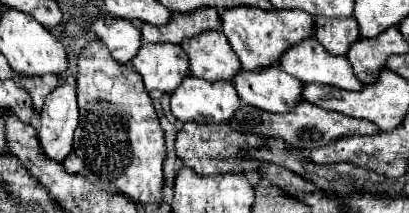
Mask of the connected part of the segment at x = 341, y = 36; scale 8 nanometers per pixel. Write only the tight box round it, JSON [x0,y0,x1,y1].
[315,17,359,55]

